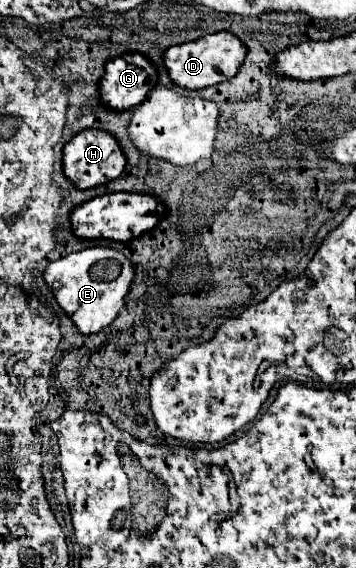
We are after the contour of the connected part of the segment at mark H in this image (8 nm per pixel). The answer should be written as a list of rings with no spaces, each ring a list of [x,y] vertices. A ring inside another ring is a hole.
[[[84,129],[64,145],[62,165],[66,177],[74,181],[78,189],[90,189],[118,179],[126,167],[126,155],[112,133],[106,133],[102,129]]]

